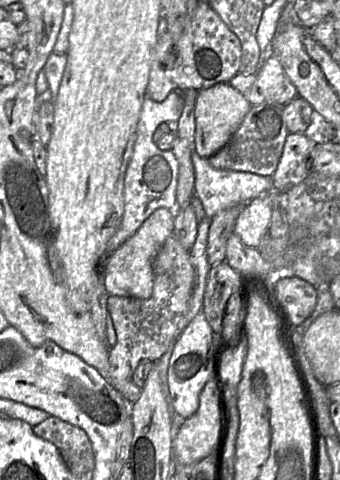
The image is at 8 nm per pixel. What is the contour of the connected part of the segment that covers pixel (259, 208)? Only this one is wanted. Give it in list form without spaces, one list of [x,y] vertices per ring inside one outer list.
[[[259,195],[245,204],[234,232],[248,247],[258,248],[267,236],[272,217],[272,196]]]

